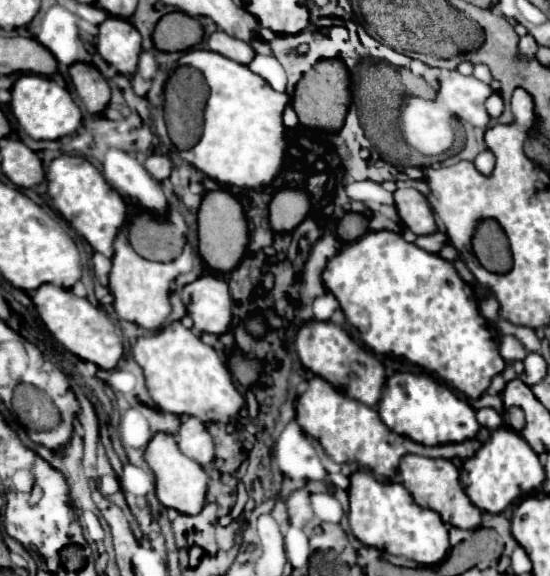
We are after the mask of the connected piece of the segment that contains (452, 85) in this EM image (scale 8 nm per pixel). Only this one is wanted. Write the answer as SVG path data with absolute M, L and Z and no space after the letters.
M453 71L451 79L441 81L441 89L437 91L437 101L427 101L419 97L405 97L405 103L401 107L401 127L405 141L421 151L423 155L439 155L445 153L453 143L453 131L449 127L451 117L467 117L471 125L475 127L487 127L489 125L489 113L485 109L485 101L491 95L489 85L481 83L473 75L463 77L457 71Z

